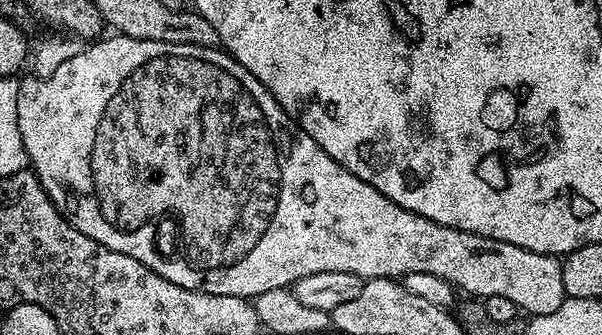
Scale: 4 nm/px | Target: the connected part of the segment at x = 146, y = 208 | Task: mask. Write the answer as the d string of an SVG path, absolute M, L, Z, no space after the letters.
M104 36L95 43L96 58L81 48L76 56L66 60L40 86L32 85L20 97L18 103L18 130L22 132L22 144L28 153L31 169L38 176L50 200L60 210L60 215L71 226L78 228L90 240L98 240L114 252L134 256L146 268L158 272L170 284L178 284L187 290L197 290L218 296L238 296L254 300L262 292L274 288L291 287L302 276L314 276L314 272L354 272L362 279L403 279L410 272L430 272L446 280L457 291L477 294L480 300L490 296L506 296L514 300L517 311L528 316L549 314L558 308L565 297L562 288L561 259L554 254L530 252L518 248L518 244L506 244L502 240L487 238L474 232L462 232L426 220L382 196L378 188L370 188L366 180L358 180L354 172L342 168L320 145L312 139L295 118L280 107L278 100L253 74L231 54L220 48L202 48L194 44L162 44L154 40L134 40L123 36Z

